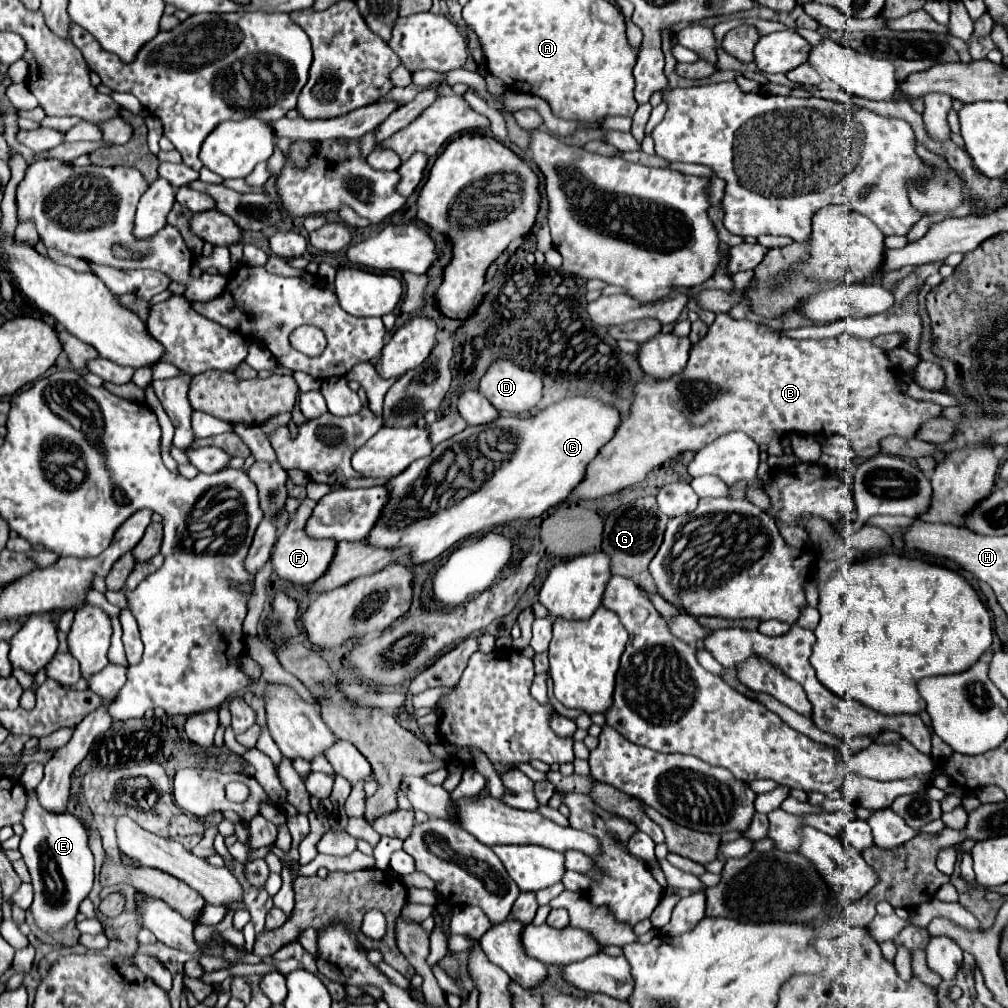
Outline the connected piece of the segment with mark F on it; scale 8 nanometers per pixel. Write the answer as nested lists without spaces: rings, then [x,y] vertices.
[[[304,498],[302,504],[298,506],[296,514],[290,518],[286,530],[282,532],[282,536],[278,538],[274,552],[272,552],[272,566],[274,572],[284,578],[284,580],[292,580],[292,582],[300,582],[300,584],[312,584],[316,582],[320,576],[326,574],[326,570],[330,568],[332,560],[334,560],[334,552],[336,552],[336,540],[330,538],[322,538],[316,540],[312,536],[306,534],[306,522],[312,516],[312,510],[316,506],[316,500]]]

